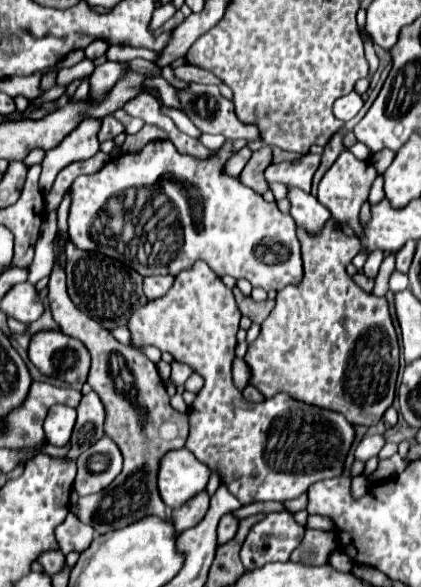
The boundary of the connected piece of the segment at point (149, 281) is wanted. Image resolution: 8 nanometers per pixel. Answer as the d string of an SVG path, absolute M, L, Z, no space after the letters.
M148 276L144 278L144 294L148 300L160 298L162 294L166 294L166 290L172 286L174 278L172 276Z

